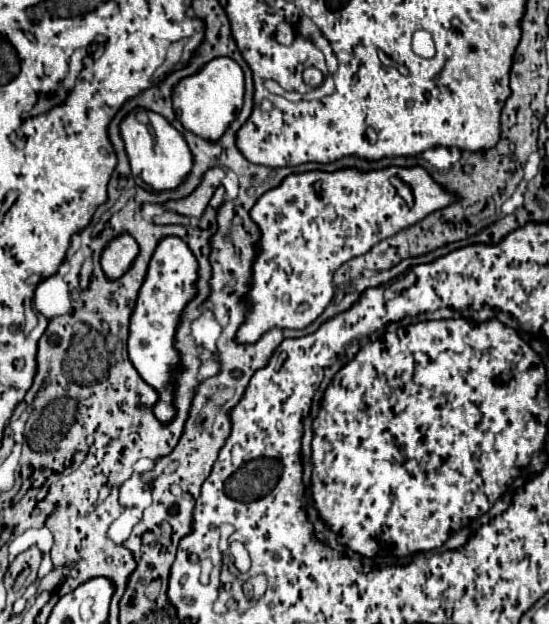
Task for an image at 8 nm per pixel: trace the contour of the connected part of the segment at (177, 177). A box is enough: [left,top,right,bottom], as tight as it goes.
[121,112,193,192]

